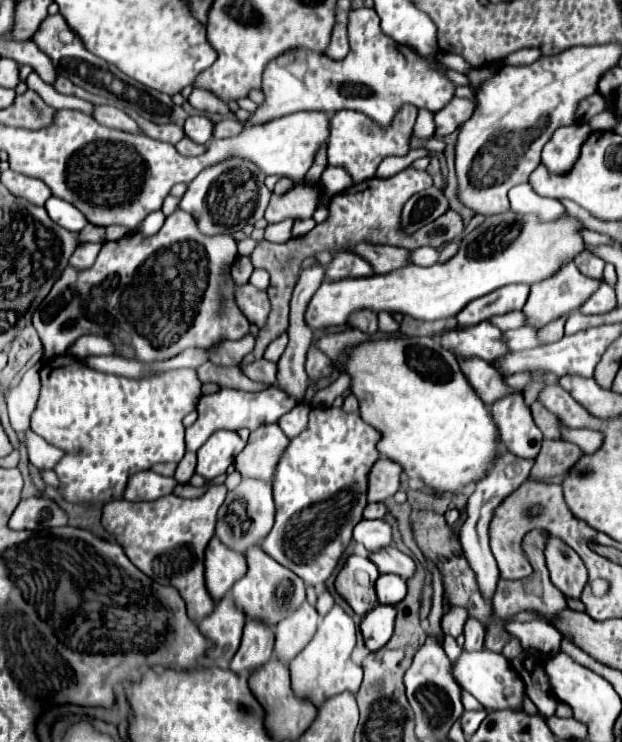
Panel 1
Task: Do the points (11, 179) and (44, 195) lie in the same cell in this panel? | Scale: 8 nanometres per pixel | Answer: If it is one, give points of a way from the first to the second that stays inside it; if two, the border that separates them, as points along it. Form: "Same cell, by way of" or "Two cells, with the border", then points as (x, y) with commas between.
Same cell, by way of (26, 194)

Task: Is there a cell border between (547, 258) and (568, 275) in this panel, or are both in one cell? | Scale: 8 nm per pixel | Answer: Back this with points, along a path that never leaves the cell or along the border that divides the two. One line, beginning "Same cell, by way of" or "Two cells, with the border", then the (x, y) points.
Two cells, with the border (531, 286), (534, 283), (544, 280), (545, 278), (549, 278), (549, 276), (554, 276), (567, 262), (573, 262)

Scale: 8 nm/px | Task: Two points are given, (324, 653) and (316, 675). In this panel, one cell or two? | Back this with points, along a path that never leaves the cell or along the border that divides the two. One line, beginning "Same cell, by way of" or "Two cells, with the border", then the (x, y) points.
Same cell, by way of (313, 661)

